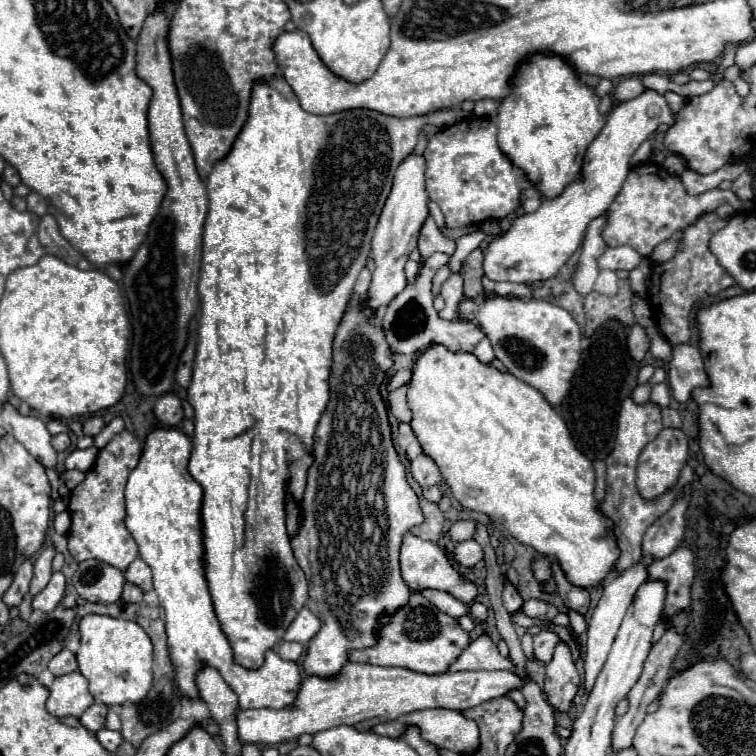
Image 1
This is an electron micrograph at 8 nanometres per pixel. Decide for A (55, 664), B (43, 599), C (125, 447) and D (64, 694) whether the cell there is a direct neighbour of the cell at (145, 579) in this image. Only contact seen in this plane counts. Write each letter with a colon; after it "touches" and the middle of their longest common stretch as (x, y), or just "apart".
A: apart
B: apart
C: touches (130, 563)
D: apart

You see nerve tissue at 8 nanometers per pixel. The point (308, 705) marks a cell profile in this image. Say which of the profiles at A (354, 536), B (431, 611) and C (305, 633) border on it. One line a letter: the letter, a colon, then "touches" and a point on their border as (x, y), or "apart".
A: touches (330, 677)
B: touches (399, 667)
C: apart

